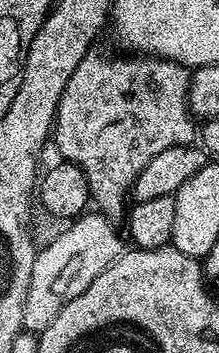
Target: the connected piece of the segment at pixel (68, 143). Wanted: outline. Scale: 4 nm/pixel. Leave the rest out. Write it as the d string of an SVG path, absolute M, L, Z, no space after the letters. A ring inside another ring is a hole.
M91 52L84 56L84 60L80 60L76 72L72 72L72 80L68 80L58 102L58 114L54 117L52 131L53 145L58 145L58 150L62 153L59 155L84 172L97 213L111 220L127 217L128 199L131 197L136 176L144 172L144 167L159 152L173 146L191 145L196 138L196 119L190 113L191 71L179 62L167 58L122 57L126 58L113 58L110 54Z

